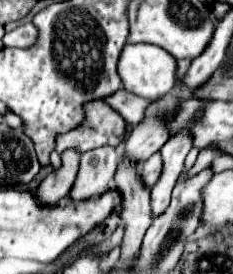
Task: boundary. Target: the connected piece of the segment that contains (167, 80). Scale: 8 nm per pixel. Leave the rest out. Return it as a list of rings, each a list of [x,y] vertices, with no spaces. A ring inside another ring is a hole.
[[[125,45],[117,63],[123,89],[129,93],[157,99],[175,85],[175,57],[157,45]]]

